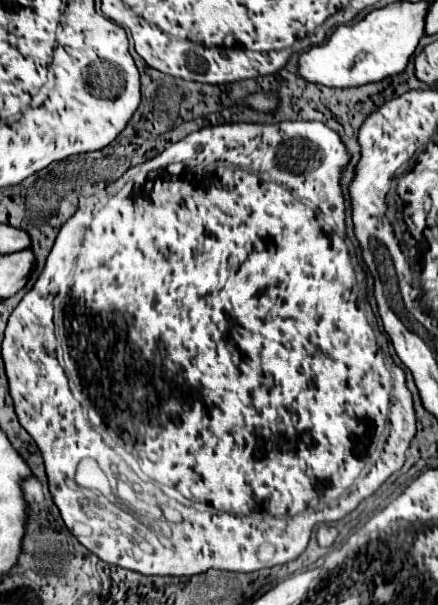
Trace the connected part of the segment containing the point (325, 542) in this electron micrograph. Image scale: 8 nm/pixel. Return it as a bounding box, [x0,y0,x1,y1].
[316,525,338,547]

